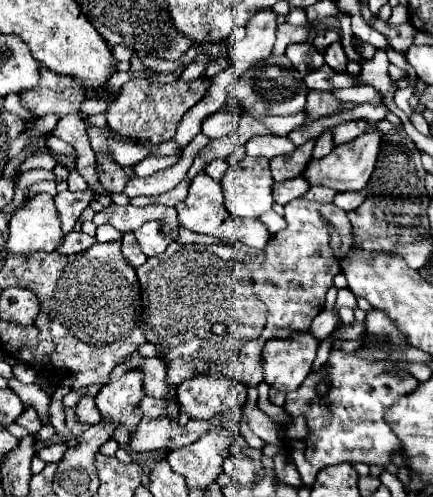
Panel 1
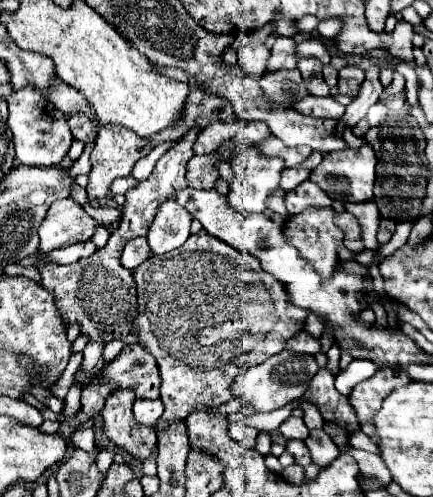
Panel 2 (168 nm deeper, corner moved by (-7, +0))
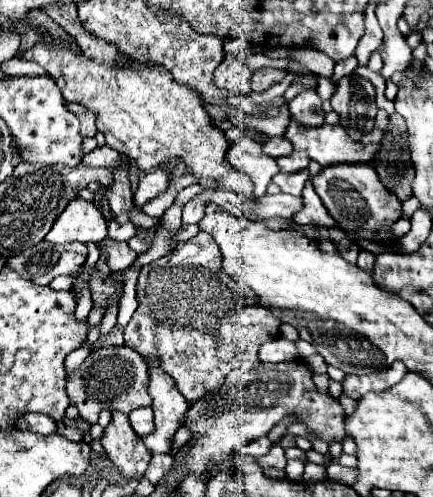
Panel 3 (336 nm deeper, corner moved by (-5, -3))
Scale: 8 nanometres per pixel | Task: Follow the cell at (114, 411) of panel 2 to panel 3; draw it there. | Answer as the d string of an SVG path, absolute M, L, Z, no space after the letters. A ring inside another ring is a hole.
M111 412L111 422L103 432L101 444L109 460L131 480L143 478L151 452L145 448L141 436L137 436L123 412Z

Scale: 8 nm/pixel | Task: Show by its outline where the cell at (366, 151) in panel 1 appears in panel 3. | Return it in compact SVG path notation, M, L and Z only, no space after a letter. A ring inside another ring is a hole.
M333 164L333 168L323 168L319 174L315 174L311 182L329 214L337 220L339 228L351 236L351 240L357 240L357 236L365 238L367 242L393 240L387 226L401 218L401 204L385 190L369 164ZM377 232L381 234L377 236Z

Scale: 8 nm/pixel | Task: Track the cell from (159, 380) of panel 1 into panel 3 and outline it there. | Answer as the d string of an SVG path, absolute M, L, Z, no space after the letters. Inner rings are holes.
M109 346L91 352L67 382L71 404L77 406L79 416L89 424L97 422L101 410L121 410L123 414L131 414L135 408L151 406L151 396L147 388L149 366L135 350L127 346Z

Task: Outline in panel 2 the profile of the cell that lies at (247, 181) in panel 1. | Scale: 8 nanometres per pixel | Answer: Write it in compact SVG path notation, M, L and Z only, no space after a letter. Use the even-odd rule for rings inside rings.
M239 145L237 153L231 161L233 167L233 183L231 193L227 195L229 203L241 211L241 213L263 213L265 211L265 199L271 195L271 191L279 185L279 173L283 169L283 161L279 157L265 157L257 145Z

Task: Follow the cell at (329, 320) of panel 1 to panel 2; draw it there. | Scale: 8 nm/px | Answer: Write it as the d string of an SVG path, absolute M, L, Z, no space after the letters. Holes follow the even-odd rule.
M301 331L289 339L287 349L293 353L301 353L301 355L315 355L319 351L319 341L313 339L311 335L307 335L305 331Z

